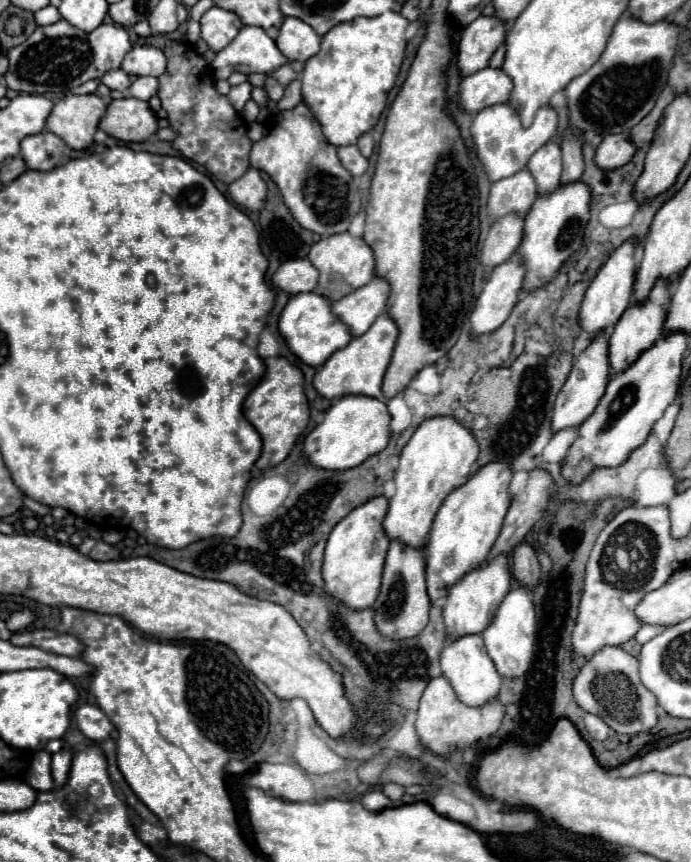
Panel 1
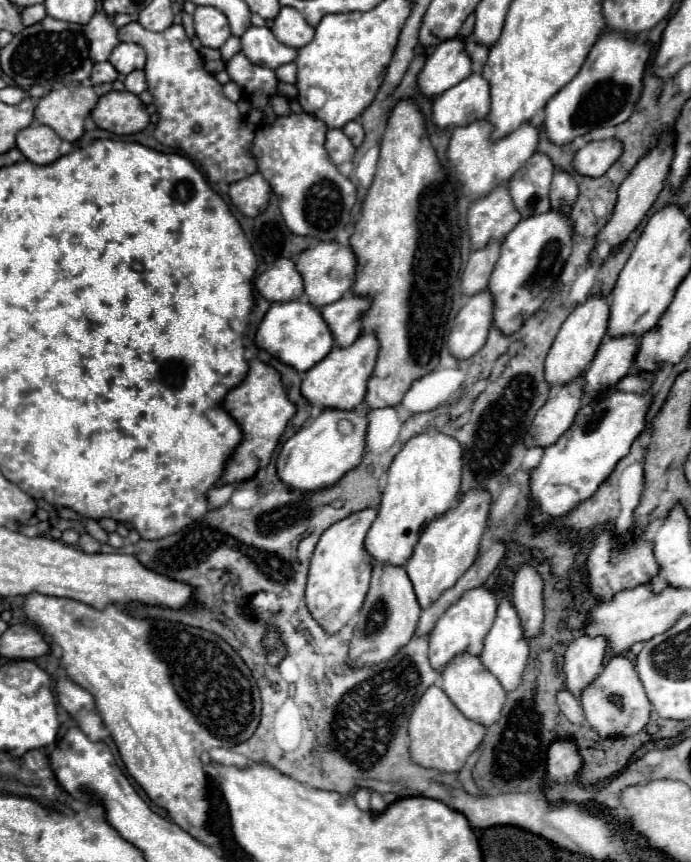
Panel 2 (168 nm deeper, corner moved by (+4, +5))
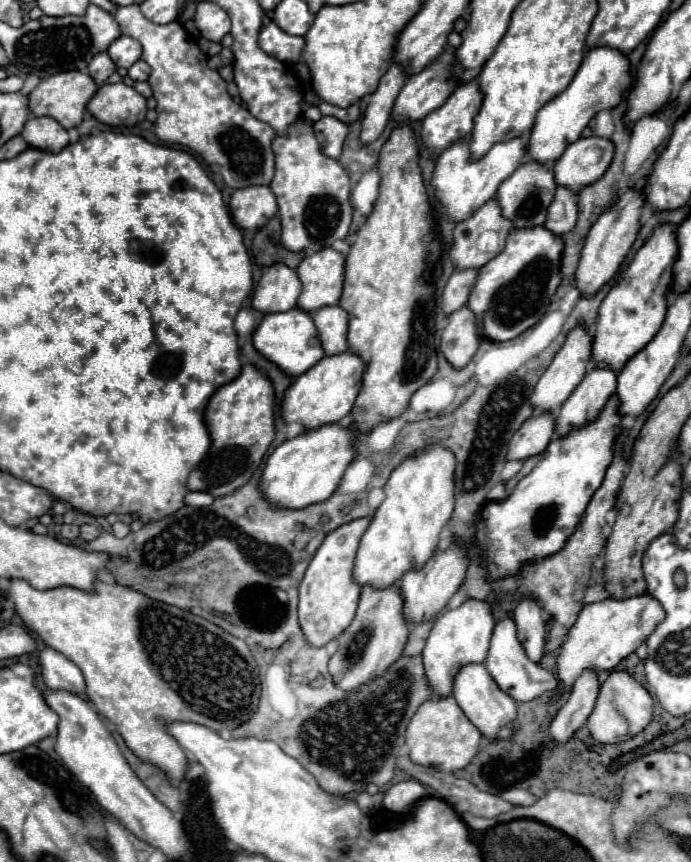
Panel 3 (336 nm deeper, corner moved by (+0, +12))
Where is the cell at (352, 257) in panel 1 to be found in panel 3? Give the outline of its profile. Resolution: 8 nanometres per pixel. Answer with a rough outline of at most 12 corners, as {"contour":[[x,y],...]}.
{"contour":[[324,248],[300,262],[300,310],[338,304],[346,258]]}

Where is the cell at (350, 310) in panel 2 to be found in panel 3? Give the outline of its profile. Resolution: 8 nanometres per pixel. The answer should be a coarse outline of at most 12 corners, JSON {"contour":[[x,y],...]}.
{"contour":[[326,306],[312,314],[326,356],[342,354],[346,312]]}

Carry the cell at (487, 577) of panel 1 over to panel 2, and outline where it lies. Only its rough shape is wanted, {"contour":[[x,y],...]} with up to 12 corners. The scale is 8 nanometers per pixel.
{"contour":[[488,587],[466,591],[430,633],[432,667],[482,641],[496,619]]}

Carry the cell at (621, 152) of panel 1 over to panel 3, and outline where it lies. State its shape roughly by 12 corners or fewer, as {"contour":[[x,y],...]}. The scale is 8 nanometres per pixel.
{"contour":[[580,138],[554,164],[556,184],[578,194],[610,166],[614,144]]}

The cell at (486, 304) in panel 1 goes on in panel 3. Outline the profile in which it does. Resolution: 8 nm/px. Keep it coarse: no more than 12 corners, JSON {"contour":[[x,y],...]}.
{"contour":[[470,308],[448,318],[440,350],[452,368],[476,354],[480,334]]}

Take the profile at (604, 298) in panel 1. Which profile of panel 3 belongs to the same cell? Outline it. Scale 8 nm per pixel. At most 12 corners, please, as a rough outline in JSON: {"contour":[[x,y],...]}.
{"contour":[[584,328],[534,386],[534,412],[558,412],[592,364]]}

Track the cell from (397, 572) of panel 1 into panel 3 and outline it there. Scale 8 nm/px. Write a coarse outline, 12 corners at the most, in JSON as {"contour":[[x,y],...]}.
{"contour":[[362,588],[328,662],[356,692],[382,676],[408,640],[402,596]]}

